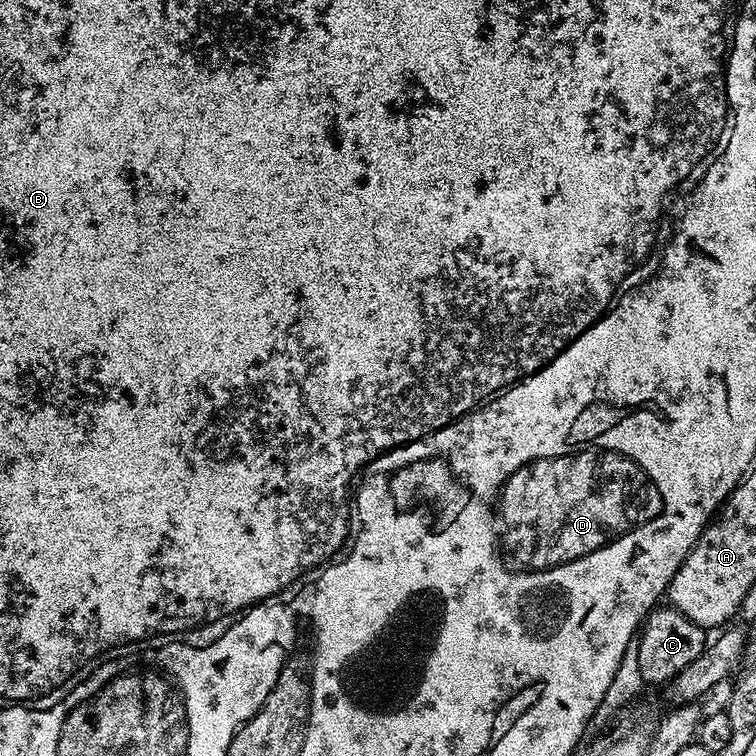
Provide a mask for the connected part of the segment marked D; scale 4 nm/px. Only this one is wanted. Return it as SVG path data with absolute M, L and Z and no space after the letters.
M576 444L576 448L548 452L548 456L532 456L532 460L516 464L512 476L504 476L500 500L496 500L496 536L504 540L504 552L512 556L512 564L524 568L524 580L556 580L556 576L548 576L548 568L564 568L564 560L580 560L584 552L616 544L620 536L636 532L640 524L648 524L664 512L668 512L668 492L636 456L628 456L620 448L604 448L604 444Z

